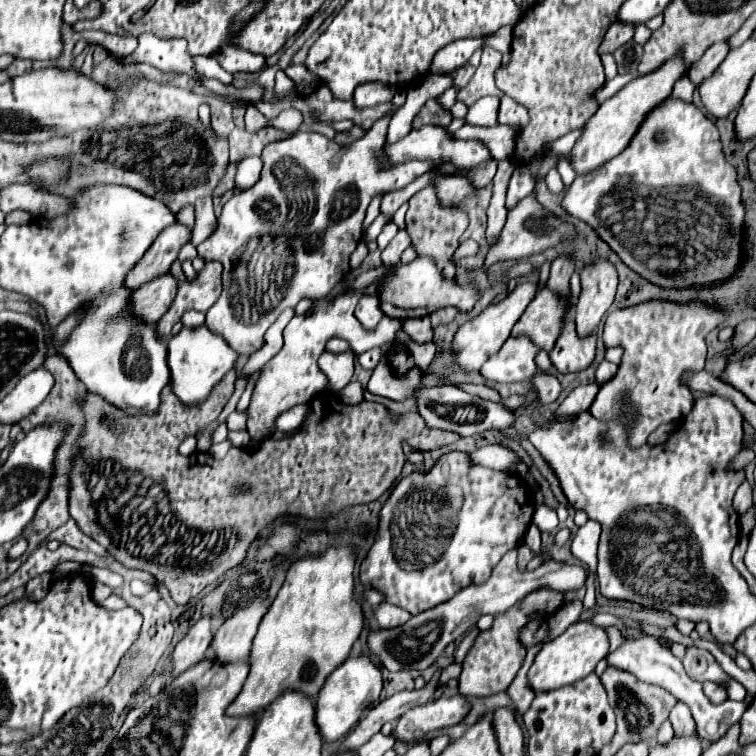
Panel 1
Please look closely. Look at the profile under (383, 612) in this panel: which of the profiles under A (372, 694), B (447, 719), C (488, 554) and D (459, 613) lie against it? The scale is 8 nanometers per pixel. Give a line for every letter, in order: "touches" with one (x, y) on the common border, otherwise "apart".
A: apart
B: apart
C: touches (398, 607)
D: touches (393, 627)

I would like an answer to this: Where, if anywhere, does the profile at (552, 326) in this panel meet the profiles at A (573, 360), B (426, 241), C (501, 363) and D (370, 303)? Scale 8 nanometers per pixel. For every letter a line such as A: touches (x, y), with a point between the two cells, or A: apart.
A: touches (559, 334)
B: apart
C: touches (529, 337)
D: apart

